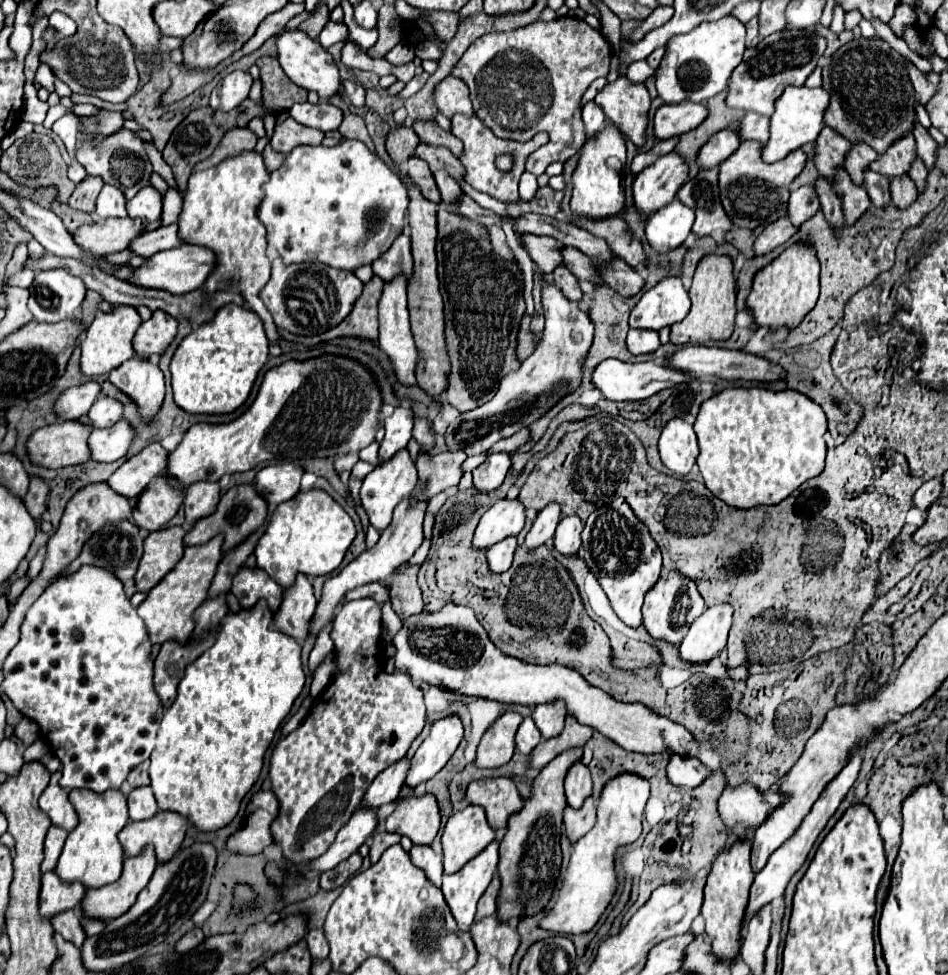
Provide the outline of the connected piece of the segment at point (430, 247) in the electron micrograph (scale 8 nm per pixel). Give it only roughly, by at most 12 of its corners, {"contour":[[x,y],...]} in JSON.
{"contour":[[409,188],[407,284],[417,384],[447,386],[437,206]]}

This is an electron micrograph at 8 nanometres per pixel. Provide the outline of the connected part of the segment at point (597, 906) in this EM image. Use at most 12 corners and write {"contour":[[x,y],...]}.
{"contour":[[623,772],[597,806],[565,806],[573,844],[541,928],[597,924],[617,886],[615,850],[639,838],[649,782]]}

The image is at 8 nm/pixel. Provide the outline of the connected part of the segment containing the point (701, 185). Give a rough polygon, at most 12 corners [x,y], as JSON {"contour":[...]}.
{"contour":[[717,168],[701,170],[679,188],[697,214],[693,234],[727,232]]}

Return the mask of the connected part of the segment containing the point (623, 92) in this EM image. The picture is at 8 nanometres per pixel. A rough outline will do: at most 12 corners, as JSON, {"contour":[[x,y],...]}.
{"contour":[[623,74],[595,96],[605,118],[635,142],[651,96]]}

